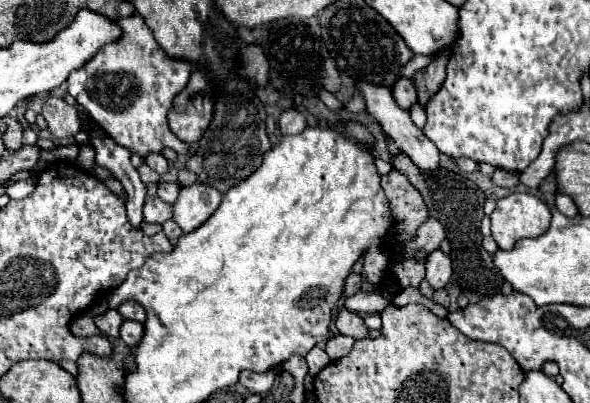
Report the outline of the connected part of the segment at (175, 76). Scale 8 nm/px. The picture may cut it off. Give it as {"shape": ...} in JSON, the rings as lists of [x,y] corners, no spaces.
{"shape":[[[140,16],[120,18],[118,26],[124,36],[114,44],[106,44],[86,68],[68,76],[68,94],[88,110],[94,122],[98,122],[116,144],[128,148],[142,160],[152,152],[160,154],[164,148],[172,148],[176,154],[188,154],[190,144],[178,140],[170,130],[168,112],[174,96],[188,84],[192,64],[184,58],[168,56]]]}

